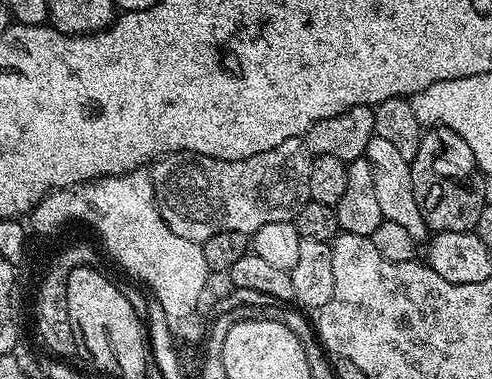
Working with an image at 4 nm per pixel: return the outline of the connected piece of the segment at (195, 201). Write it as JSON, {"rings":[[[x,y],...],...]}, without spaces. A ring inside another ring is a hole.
{"rings":[[[288,138],[288,142],[280,142],[280,146],[272,146],[272,150],[264,150],[264,154],[256,154],[252,158],[244,158],[243,160],[217,160],[211,156],[196,154],[195,152],[169,152],[166,156],[157,157],[149,165],[148,171],[151,176],[152,186],[154,187],[157,208],[161,212],[163,222],[170,228],[172,234],[190,240],[207,242],[206,240],[212,239],[213,236],[226,236],[229,232],[253,234],[256,230],[260,230],[260,226],[268,226],[268,222],[293,221],[294,215],[310,201],[310,195],[308,194],[308,170],[310,169],[311,159],[312,156],[307,149],[305,139]]]}

